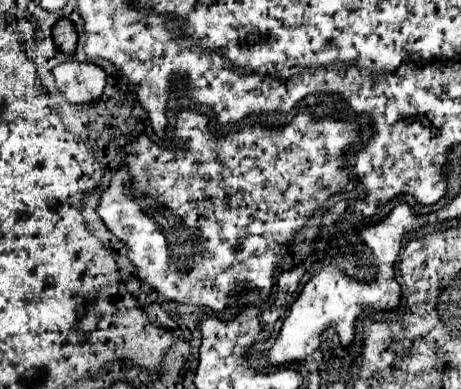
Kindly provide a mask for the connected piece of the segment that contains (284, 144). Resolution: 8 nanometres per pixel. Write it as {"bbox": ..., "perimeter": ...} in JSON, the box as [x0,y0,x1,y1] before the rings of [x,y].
{"bbox":[97,110,357,310],"perimeter":[[[183,110],[177,114],[175,124],[177,148],[161,148],[147,136],[131,142],[127,146],[129,156],[121,172],[111,178],[97,214],[125,242],[129,260],[137,266],[137,276],[143,282],[151,284],[165,298],[223,310],[231,302],[229,296],[243,290],[245,284],[249,288],[261,288],[263,296],[269,296],[273,272],[281,264],[293,232],[305,226],[307,218],[331,194],[337,194],[341,188],[353,188],[341,170],[341,156],[343,150],[357,142],[357,124],[329,118],[315,120],[309,112],[299,112],[281,130],[247,126],[239,132],[215,136],[207,124],[209,120],[203,114]]]}

